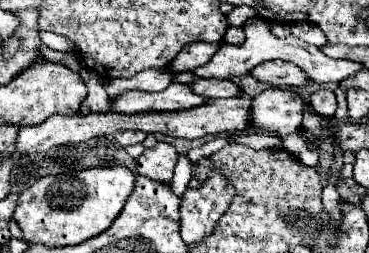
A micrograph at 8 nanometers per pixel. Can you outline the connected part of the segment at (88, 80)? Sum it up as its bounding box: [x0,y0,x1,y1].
[79,68,110,114]

